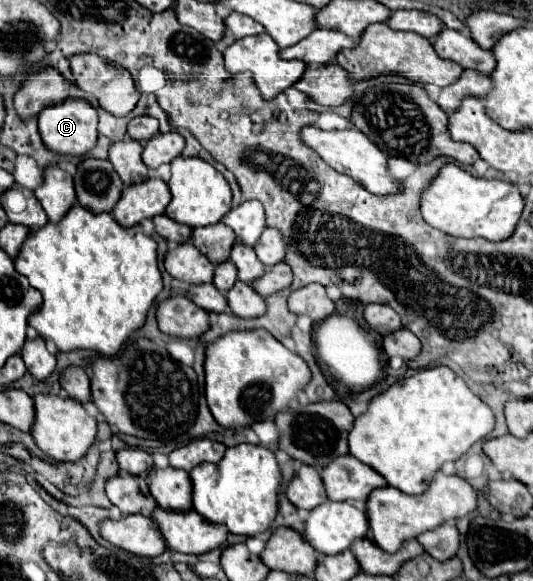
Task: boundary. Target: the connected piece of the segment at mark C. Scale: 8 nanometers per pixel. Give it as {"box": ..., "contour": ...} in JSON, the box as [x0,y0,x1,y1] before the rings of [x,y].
{"box":[38,98,98,156],"contour":[[[66,98],[60,104],[48,106],[38,114],[38,130],[44,140],[44,144],[58,154],[72,154],[72,156],[82,156],[88,150],[96,146],[96,124],[98,124],[98,114],[90,106],[88,100],[82,98]]]}

